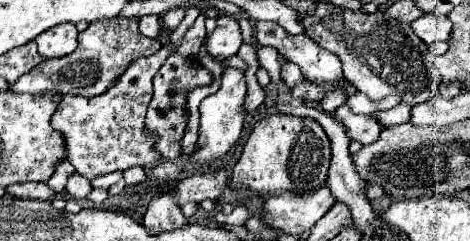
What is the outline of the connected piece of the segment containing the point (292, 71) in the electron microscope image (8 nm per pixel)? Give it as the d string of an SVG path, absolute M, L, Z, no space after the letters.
M291 62L281 68L281 76L283 76L283 80L285 80L285 84L287 84L289 90L295 88L295 86L299 86L299 84L303 84L303 74L301 74L299 66L295 66Z

